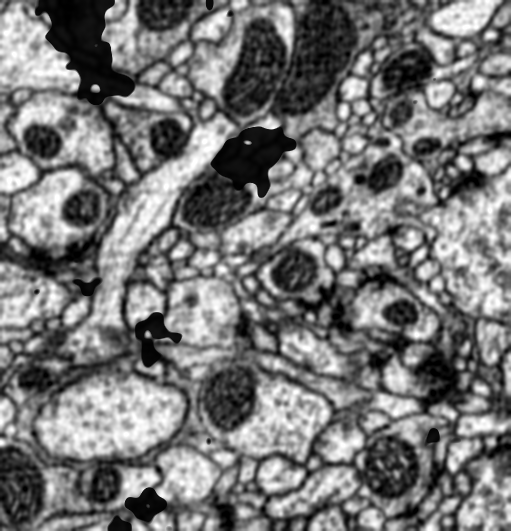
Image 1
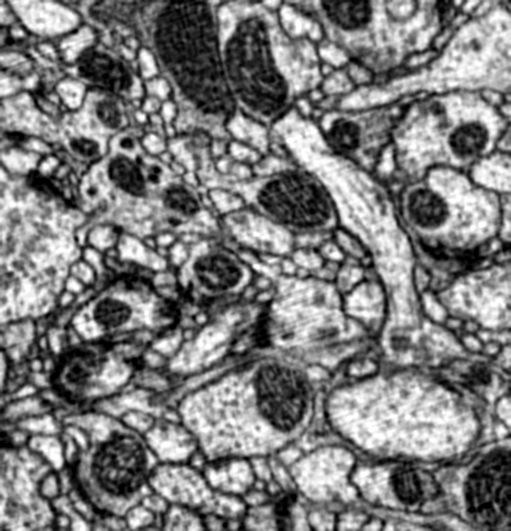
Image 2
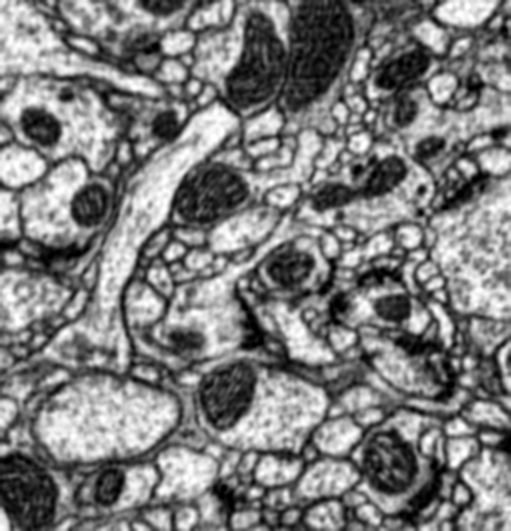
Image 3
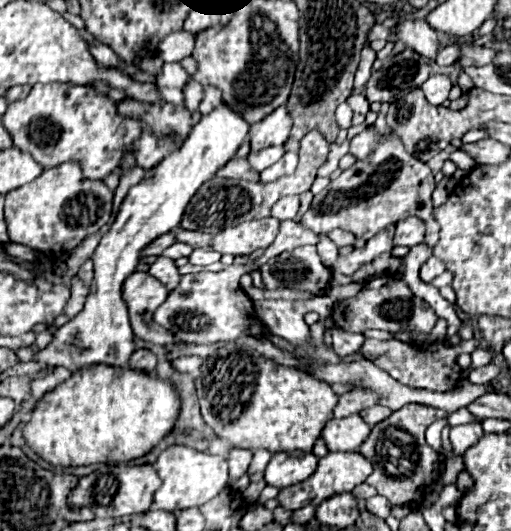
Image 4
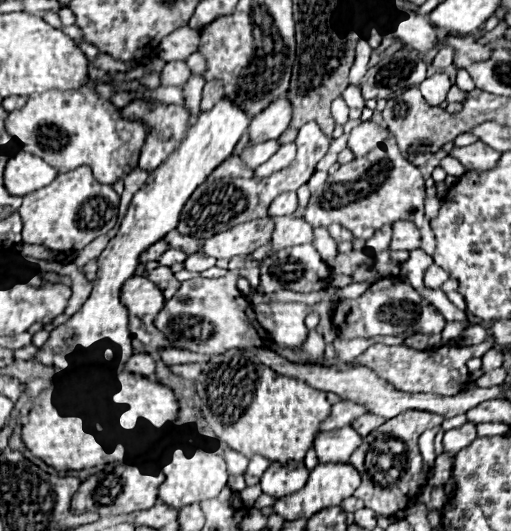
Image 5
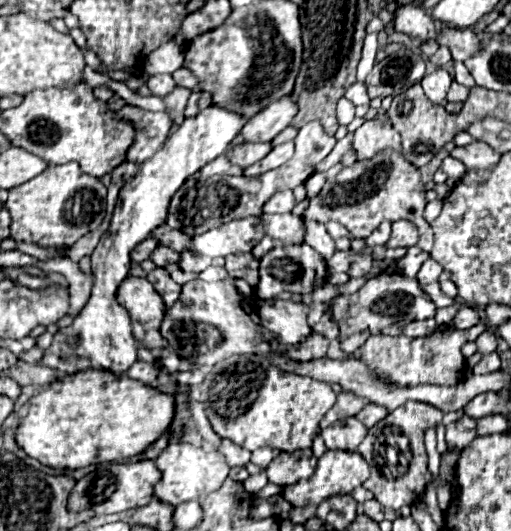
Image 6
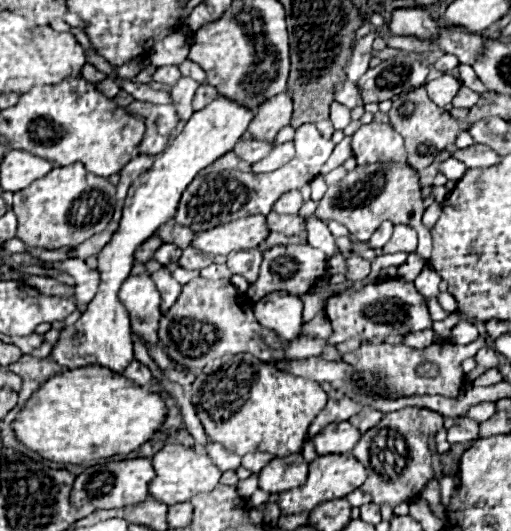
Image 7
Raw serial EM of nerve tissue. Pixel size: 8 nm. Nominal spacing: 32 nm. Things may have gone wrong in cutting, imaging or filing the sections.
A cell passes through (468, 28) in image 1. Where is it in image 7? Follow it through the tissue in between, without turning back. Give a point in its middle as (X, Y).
(473, 13)

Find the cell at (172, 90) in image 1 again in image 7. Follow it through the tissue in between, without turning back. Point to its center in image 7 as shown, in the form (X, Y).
(169, 76)

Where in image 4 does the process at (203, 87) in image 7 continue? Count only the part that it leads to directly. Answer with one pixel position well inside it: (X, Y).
(212, 97)

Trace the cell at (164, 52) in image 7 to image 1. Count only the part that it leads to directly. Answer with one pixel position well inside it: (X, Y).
(180, 56)

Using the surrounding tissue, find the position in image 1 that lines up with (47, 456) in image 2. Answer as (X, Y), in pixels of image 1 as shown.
(463, 456)

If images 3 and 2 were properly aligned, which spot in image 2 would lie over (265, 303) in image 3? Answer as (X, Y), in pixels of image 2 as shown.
(245, 304)

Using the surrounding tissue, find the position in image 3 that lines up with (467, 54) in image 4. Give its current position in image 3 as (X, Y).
(478, 47)

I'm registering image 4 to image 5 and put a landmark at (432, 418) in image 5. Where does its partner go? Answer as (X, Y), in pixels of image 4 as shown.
(435, 412)

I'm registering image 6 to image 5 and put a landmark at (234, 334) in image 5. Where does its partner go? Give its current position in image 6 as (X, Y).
(239, 340)

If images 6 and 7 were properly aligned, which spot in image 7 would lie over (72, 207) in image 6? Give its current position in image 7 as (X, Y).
(78, 209)

